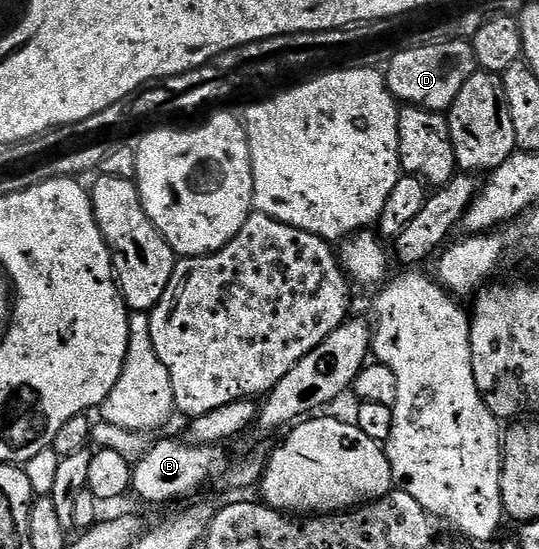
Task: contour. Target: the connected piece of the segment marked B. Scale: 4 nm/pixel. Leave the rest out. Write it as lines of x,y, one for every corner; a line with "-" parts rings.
163,438
146,447
143,455
134,463
131,472
131,490
143,502
171,502
174,498
187,498
210,482
224,482
243,490
260,481
265,469
262,461
243,458
240,462
230,462
222,445
196,446
190,440
178,442
175,438

